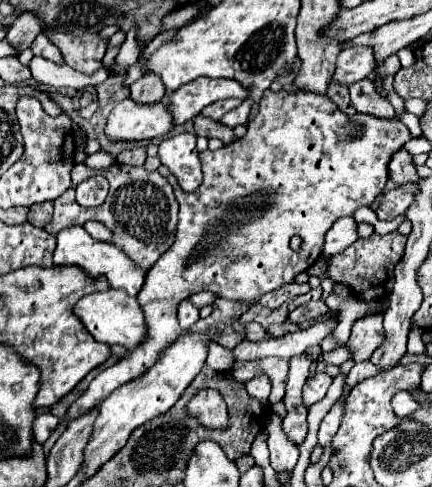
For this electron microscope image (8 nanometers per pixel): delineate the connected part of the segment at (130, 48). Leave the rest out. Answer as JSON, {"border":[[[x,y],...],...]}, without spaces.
{"border":[[[131,29],[126,36],[126,40],[120,46],[120,52],[115,58],[115,63],[111,69],[116,73],[126,73],[131,65],[133,65],[141,54],[141,50],[136,42],[136,29]]]}

